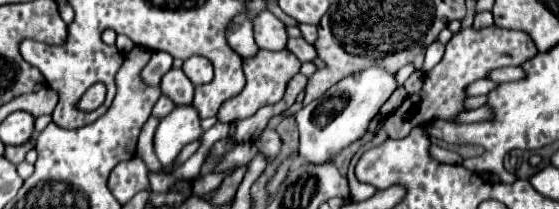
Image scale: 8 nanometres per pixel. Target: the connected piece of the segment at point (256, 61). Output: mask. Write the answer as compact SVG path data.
M283 48L279 52L259 50L255 56L243 58L243 72L245 72L247 84L245 84L245 88L237 96L233 96L231 100L225 100L223 102L223 106L219 108L217 118L221 122L231 124L231 122L237 122L237 120L243 120L243 118L253 116L261 106L279 102L283 98L285 90L287 90L289 80L299 72L299 68L301 68L301 62L295 60L295 54L293 52L287 52L287 48Z

